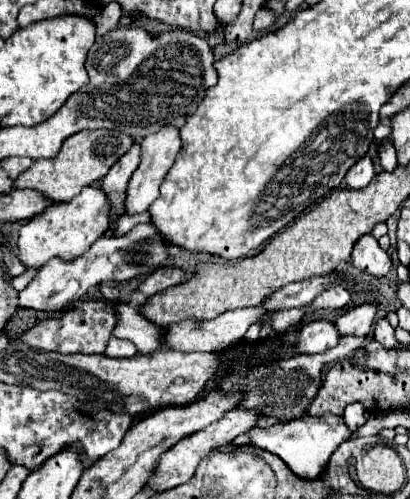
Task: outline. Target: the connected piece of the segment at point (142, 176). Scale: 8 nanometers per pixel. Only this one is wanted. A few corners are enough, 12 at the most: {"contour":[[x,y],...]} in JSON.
{"contour":[[172,126],[146,136],[124,210],[146,212],[180,150]]}

